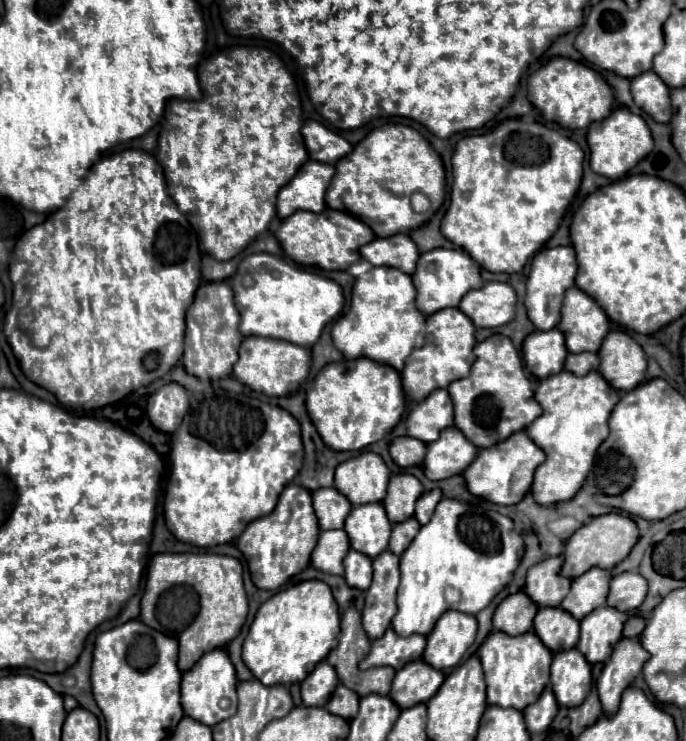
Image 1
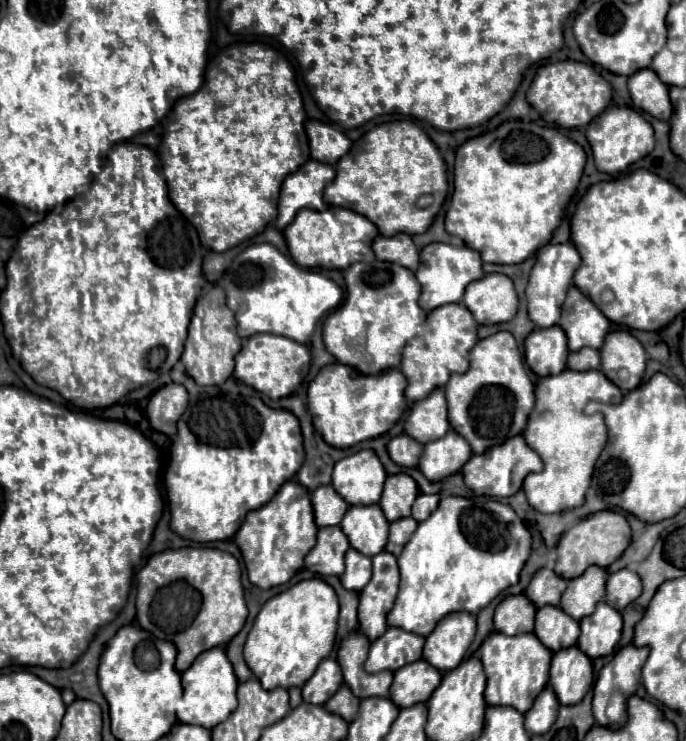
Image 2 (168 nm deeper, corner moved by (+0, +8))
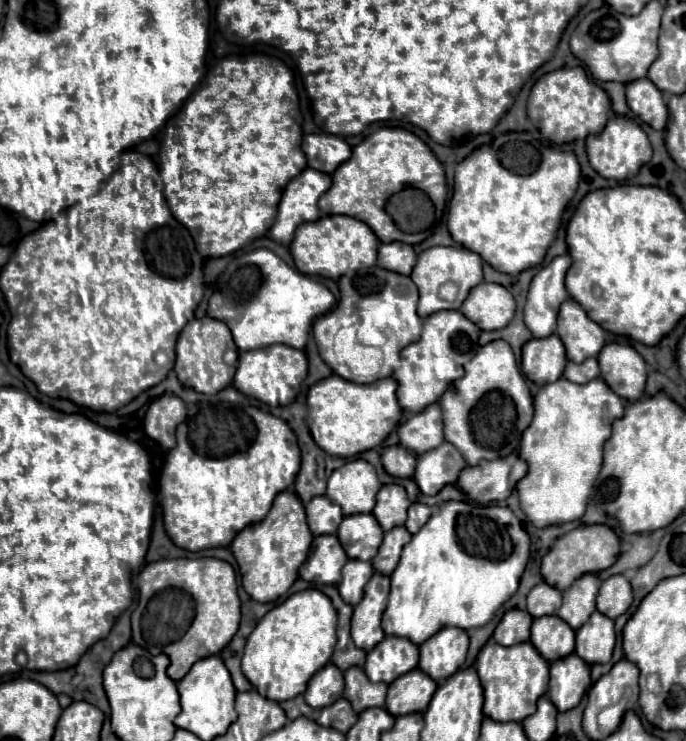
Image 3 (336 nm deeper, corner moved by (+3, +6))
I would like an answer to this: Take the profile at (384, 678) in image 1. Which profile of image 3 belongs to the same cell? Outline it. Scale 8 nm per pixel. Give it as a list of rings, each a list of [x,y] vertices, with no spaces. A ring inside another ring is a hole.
[[[353,665],[345,671],[343,697],[353,705],[355,713],[361,713],[363,709],[369,709],[369,707],[383,707],[385,691],[387,691],[387,683],[369,681],[369,677],[361,667]]]

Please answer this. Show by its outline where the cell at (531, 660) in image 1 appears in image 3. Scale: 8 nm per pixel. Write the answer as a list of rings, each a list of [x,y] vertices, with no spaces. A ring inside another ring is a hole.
[[[487,641],[485,647],[479,651],[475,669],[485,691],[483,713],[491,719],[501,721],[521,721],[533,715],[537,699],[547,691],[549,683],[549,663],[541,659],[541,655],[537,655],[537,649],[529,641],[517,643],[513,647]]]

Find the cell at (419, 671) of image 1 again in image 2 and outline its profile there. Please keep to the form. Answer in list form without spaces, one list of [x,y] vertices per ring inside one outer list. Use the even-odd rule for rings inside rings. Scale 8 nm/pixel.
[[[424,659],[414,661],[412,665],[404,665],[404,669],[394,673],[390,699],[400,709],[416,703],[426,703],[440,681],[442,673],[438,669],[432,669],[432,665],[428,665]]]

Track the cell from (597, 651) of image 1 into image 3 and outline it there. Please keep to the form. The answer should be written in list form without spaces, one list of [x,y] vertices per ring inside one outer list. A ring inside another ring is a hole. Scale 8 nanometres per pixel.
[[[595,611],[587,623],[577,629],[575,653],[585,663],[607,663],[615,647],[615,623],[613,619]]]

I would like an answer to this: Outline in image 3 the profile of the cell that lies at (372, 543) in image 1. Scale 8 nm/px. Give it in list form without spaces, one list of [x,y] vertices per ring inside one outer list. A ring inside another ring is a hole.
[[[371,513],[347,515],[341,521],[337,537],[345,547],[345,553],[351,559],[361,561],[371,561],[383,543],[381,525],[377,523],[377,519],[373,519]]]

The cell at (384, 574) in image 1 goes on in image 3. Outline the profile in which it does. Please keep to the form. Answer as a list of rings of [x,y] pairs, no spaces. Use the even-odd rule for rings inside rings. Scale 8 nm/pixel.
[[[375,571],[375,575],[365,585],[365,595],[361,603],[355,605],[351,619],[351,637],[357,647],[371,651],[383,637],[381,617],[387,607],[389,597],[389,577]]]

